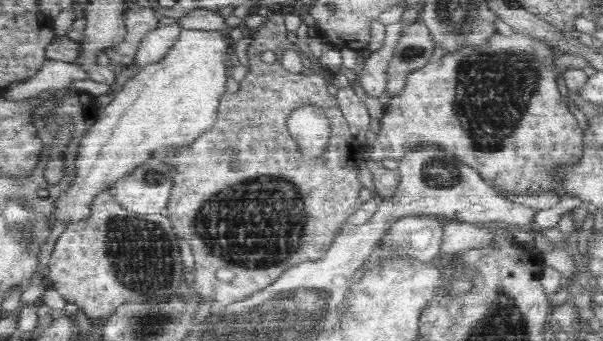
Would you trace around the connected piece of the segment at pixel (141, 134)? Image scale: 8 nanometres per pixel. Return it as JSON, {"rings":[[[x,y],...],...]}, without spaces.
{"rings":[[[182,29],[175,44],[168,53],[157,62],[144,66],[129,82],[113,96],[113,102],[99,110],[95,124],[81,138],[75,170],[77,176],[69,179],[72,184],[64,193],[61,193],[55,201],[55,214],[51,216],[51,222],[83,221],[92,212],[93,200],[101,192],[109,191],[117,183],[117,180],[125,179],[137,168],[151,158],[153,150],[167,144],[167,146],[179,146],[189,144],[189,140],[196,139],[216,122],[219,98],[225,92],[227,77],[230,74],[230,65],[227,52],[231,50],[227,40],[219,30],[185,30]]]}

